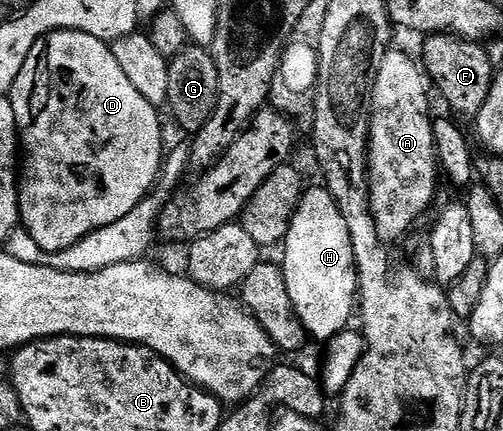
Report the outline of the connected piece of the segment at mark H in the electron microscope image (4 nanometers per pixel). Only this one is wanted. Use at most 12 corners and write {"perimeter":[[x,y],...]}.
{"perimeter":[[309,186],[280,268],[305,332],[328,343],[318,378],[343,395],[364,355],[349,225]]}

